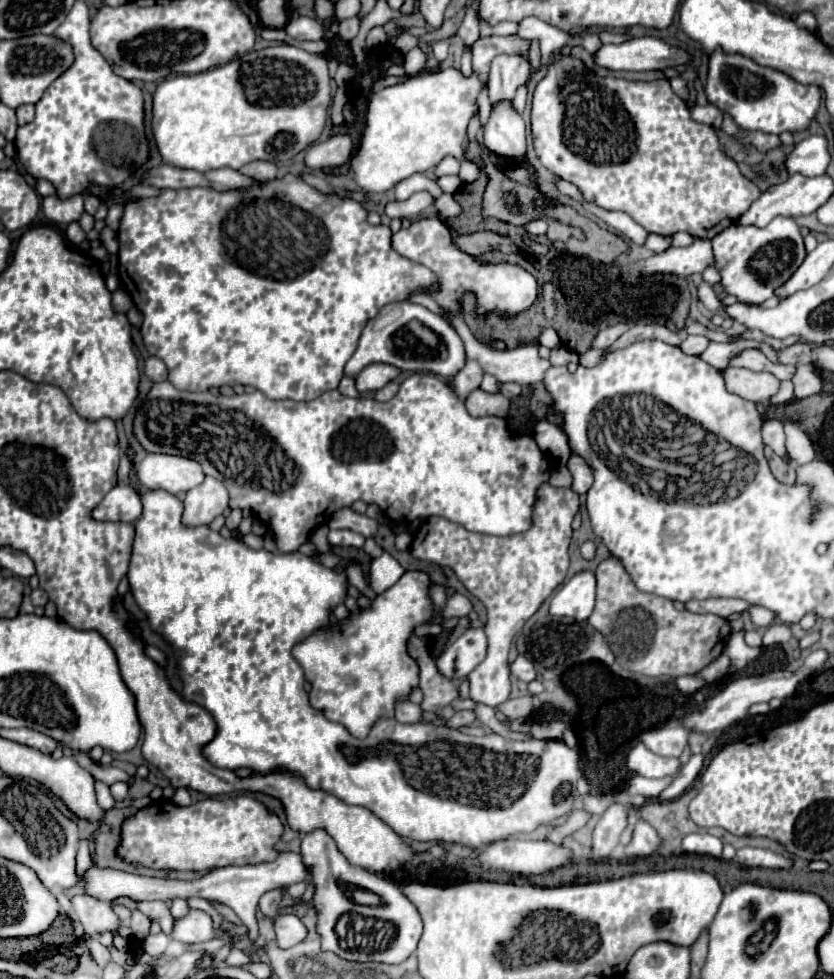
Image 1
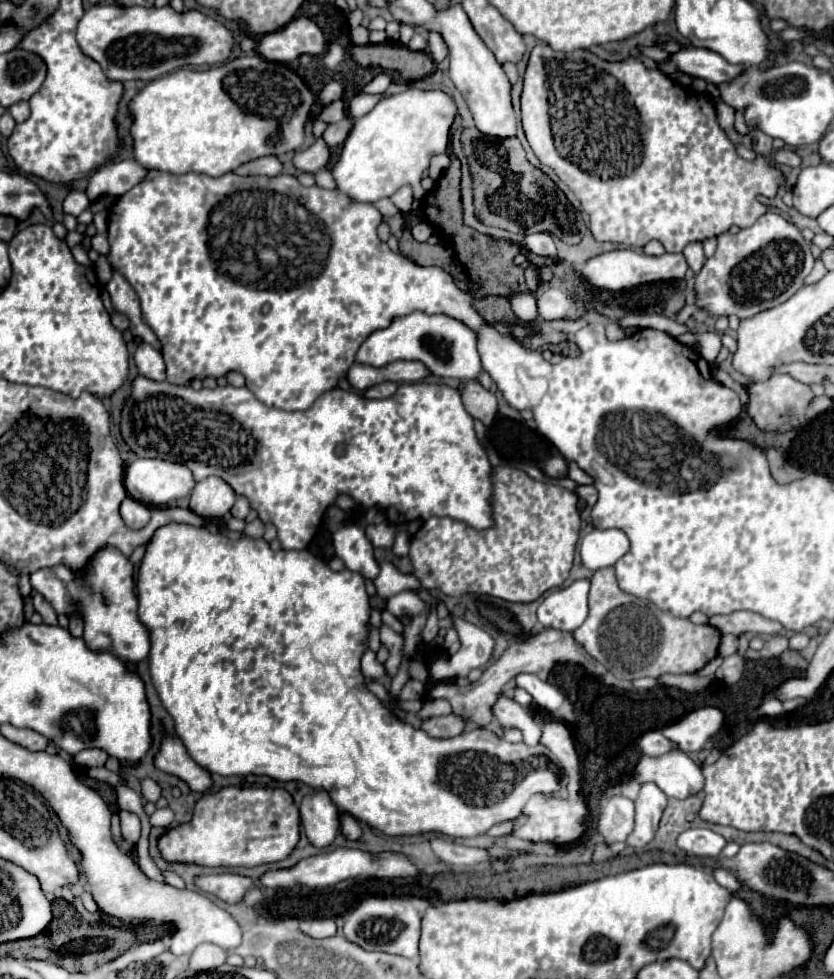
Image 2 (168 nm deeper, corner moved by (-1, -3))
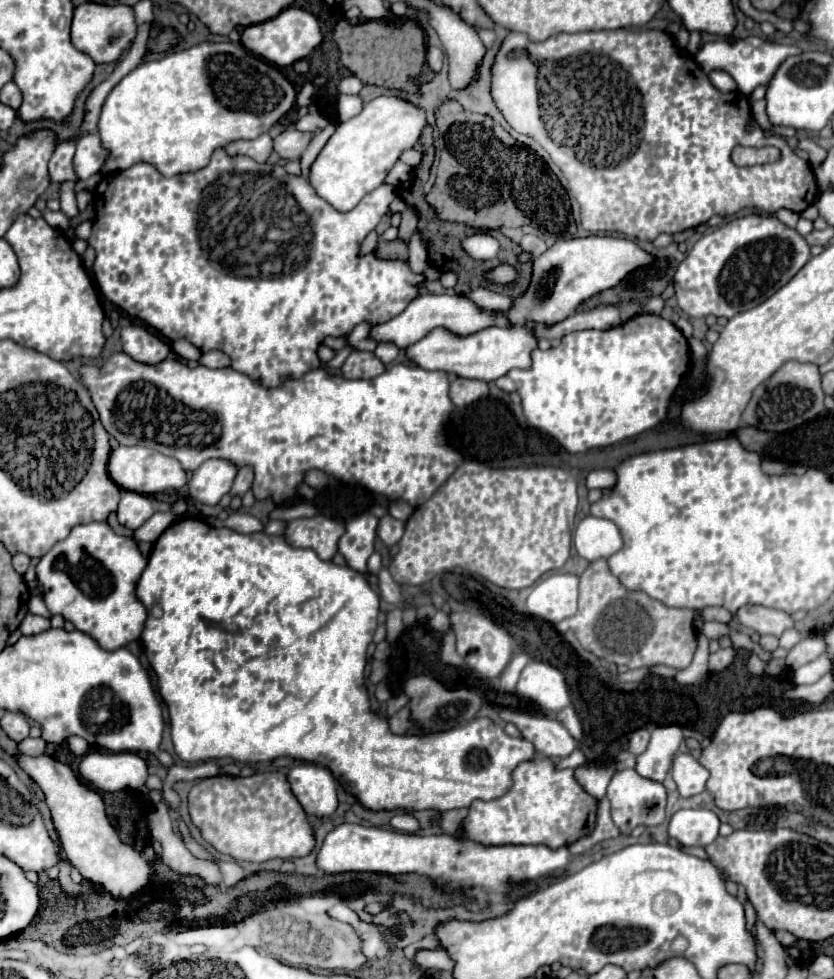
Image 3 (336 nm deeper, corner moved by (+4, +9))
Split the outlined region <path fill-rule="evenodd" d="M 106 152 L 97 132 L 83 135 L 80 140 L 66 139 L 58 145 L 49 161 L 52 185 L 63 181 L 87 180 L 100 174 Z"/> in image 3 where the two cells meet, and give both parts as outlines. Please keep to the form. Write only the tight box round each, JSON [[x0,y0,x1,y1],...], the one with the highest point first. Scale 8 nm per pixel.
[[73,132,106,180],[49,139,77,186]]

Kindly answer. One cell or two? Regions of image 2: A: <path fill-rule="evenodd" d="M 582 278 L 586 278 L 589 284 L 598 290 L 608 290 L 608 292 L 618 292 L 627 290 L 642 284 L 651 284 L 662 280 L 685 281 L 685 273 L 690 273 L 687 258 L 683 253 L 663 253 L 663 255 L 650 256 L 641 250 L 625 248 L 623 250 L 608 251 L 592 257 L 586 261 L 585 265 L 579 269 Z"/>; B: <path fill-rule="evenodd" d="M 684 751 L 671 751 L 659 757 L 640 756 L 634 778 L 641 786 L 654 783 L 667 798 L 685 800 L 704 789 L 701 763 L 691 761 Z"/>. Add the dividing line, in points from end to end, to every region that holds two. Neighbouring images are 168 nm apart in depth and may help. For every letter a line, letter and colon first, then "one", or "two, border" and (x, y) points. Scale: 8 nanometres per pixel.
A: one
B: one

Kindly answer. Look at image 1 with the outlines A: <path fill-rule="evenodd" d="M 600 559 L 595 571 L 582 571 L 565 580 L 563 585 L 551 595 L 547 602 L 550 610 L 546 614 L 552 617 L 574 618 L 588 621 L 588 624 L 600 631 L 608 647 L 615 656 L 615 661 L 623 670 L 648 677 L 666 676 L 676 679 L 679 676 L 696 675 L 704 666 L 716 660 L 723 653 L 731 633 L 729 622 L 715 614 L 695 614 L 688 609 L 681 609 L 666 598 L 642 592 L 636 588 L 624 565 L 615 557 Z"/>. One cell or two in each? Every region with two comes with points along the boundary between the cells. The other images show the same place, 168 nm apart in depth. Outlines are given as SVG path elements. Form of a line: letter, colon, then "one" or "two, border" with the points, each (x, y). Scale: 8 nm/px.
A: two, border (595, 571), (595, 598), (593, 609), (587, 620)

